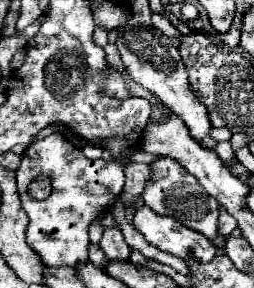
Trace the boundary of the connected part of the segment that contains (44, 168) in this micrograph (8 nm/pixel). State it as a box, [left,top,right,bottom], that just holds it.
[16,134,124,268]

